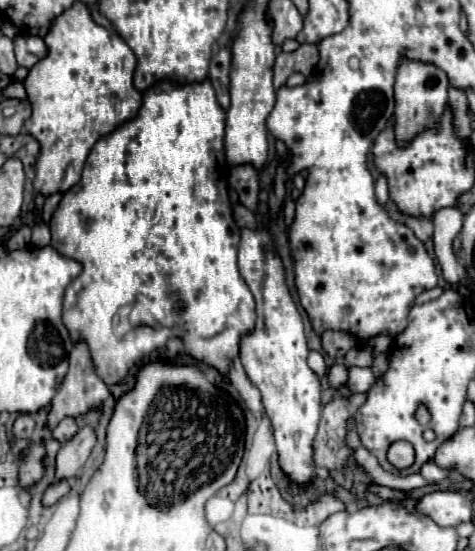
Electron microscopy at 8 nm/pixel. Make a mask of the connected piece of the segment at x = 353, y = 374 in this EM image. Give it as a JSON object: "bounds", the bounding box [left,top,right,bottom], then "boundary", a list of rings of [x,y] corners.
{"bounds":[348,367,375,393],"boundary":[[[351,367],[348,370],[348,377],[348,387],[351,389],[351,393],[369,391],[371,385],[375,383],[371,368]]]}

